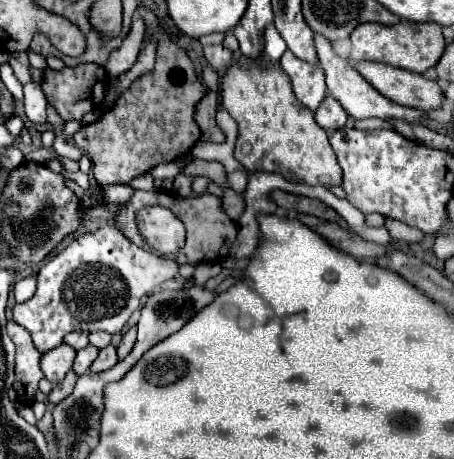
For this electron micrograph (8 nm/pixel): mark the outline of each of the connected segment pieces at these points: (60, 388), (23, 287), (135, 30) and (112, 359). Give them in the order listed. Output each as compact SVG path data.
M70 370L70 372L64 376L64 380L60 380L60 382L52 388L52 392L48 394L48 398L46 398L46 400L48 400L50 404L58 404L60 400L68 398L68 396L72 394L72 388L74 388L76 380L78 380L76 372L74 372L74 370Z
M30 276L30 278L22 278L14 284L14 298L16 302L26 302L36 290L36 278Z
M132 24L130 34L124 38L122 46L110 54L110 58L104 66L110 78L120 76L132 68L132 64L138 58L140 48L142 48L142 42L144 42L144 24Z
M110 344L110 346L106 346L104 350L100 350L98 358L96 358L96 360L92 362L92 366L90 366L90 372L110 370L116 362L118 362L118 358L116 358L116 348Z

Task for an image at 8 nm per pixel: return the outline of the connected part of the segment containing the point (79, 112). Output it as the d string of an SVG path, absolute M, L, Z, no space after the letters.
M78 64L74 68L64 66L62 70L52 70L46 68L44 70L44 78L42 78L42 90L48 98L48 104L52 108L56 108L56 112L60 114L60 118L64 122L68 120L82 120L84 114L96 110L106 96L106 84L104 84L104 68L98 64Z

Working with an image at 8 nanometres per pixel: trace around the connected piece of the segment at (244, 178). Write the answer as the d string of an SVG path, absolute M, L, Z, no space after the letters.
M236 170L236 172L232 172L232 174L228 176L228 182L230 182L230 186L232 186L236 192L244 192L244 188L246 188L246 184L248 184L248 174L246 174L244 170Z

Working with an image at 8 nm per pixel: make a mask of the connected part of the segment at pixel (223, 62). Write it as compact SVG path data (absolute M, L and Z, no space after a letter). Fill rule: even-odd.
M222 44L218 46L206 46L204 48L204 58L216 72L224 72L232 64L232 52L224 48Z

